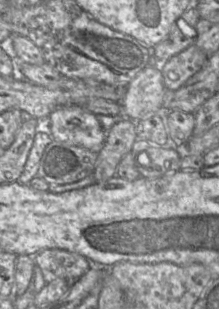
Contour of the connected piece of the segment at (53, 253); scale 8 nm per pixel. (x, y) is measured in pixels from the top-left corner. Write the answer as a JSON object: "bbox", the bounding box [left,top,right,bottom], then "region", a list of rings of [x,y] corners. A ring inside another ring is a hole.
{"bbox":[33,249,90,283],"region":[[[45,249],[33,256],[33,261],[40,267],[45,283],[57,278],[74,283],[90,270],[84,256],[63,249]]]}

